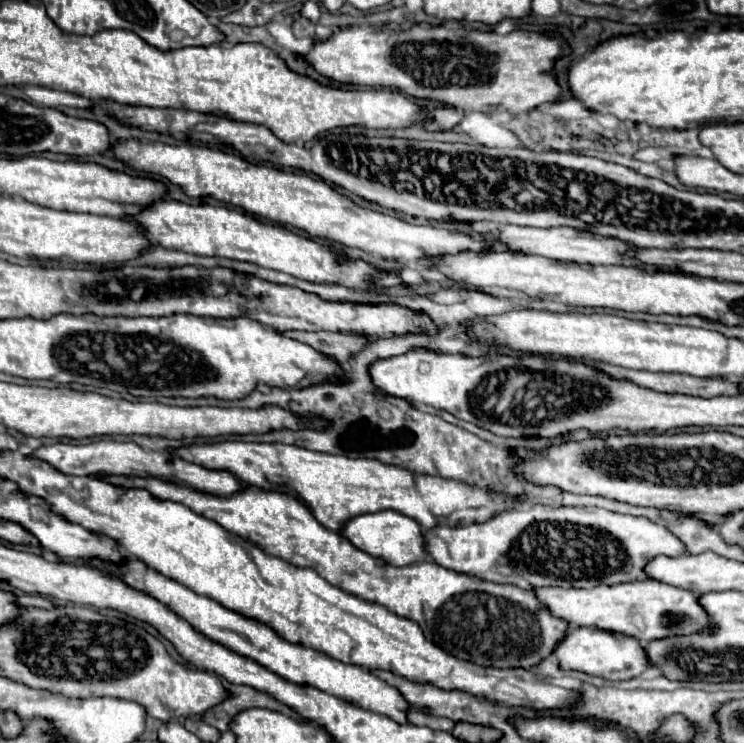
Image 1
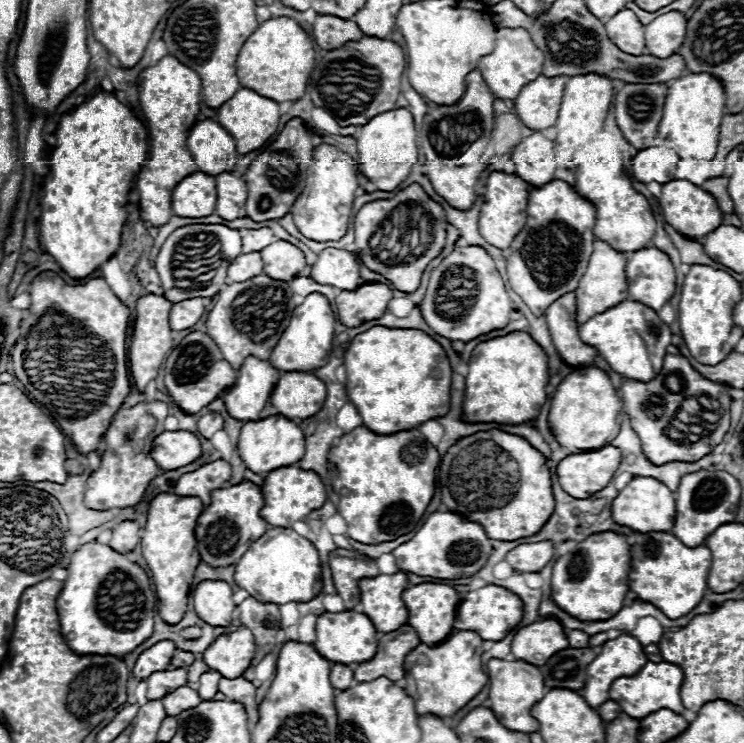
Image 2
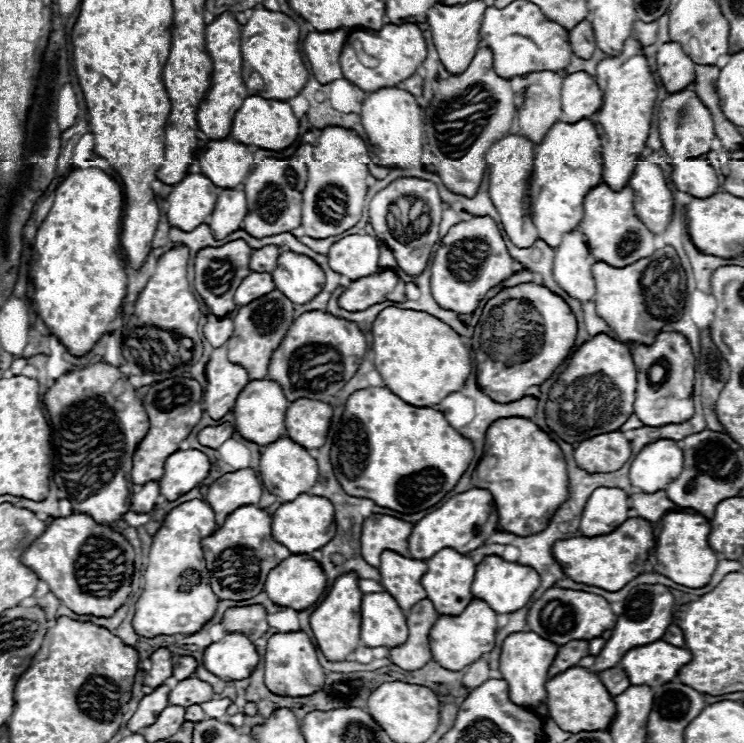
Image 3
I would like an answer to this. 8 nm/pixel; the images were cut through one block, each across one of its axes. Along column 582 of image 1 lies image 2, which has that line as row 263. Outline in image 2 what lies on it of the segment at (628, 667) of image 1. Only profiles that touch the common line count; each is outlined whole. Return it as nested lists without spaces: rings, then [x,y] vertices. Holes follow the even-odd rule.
[[[656,246],[640,248],[628,256],[628,294],[636,302],[646,302],[660,310],[676,292],[676,272],[666,252]]]

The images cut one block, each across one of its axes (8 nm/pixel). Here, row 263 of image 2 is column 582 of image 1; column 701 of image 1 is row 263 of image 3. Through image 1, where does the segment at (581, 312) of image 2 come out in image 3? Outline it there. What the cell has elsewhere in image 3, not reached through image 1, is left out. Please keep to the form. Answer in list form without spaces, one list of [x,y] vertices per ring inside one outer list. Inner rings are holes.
[[[602,182],[602,186],[596,186],[590,190],[590,194],[586,194],[583,207],[584,217],[582,226],[578,226],[578,232],[586,236],[590,254],[596,262],[606,262],[608,266],[628,266],[630,262],[646,258],[646,254],[652,254],[656,250],[654,234],[650,234],[634,214],[630,186],[626,186],[626,190],[614,192]]]

